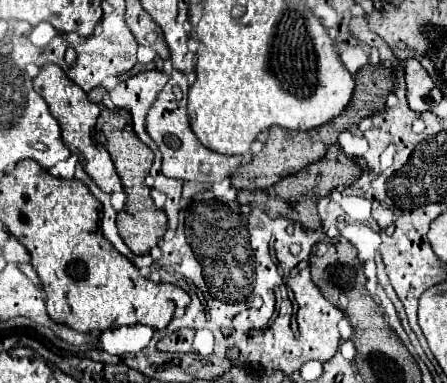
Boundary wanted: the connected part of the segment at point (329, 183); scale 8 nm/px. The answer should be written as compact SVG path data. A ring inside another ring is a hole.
M331 145L323 159L311 163L309 167L301 169L299 173L295 173L291 177L285 177L271 189L247 193L247 201L261 207L267 215L287 217L287 219L299 223L303 229L319 229L321 223L317 219L317 209L315 209L317 199L323 195L329 195L331 189L335 189L339 185L351 185L353 181L359 179L359 175L361 175L361 167L353 159L349 159L337 145Z

